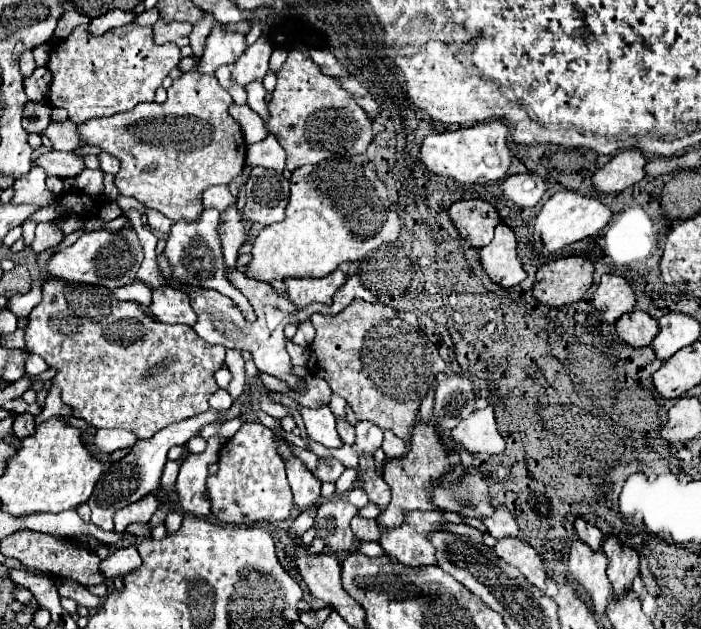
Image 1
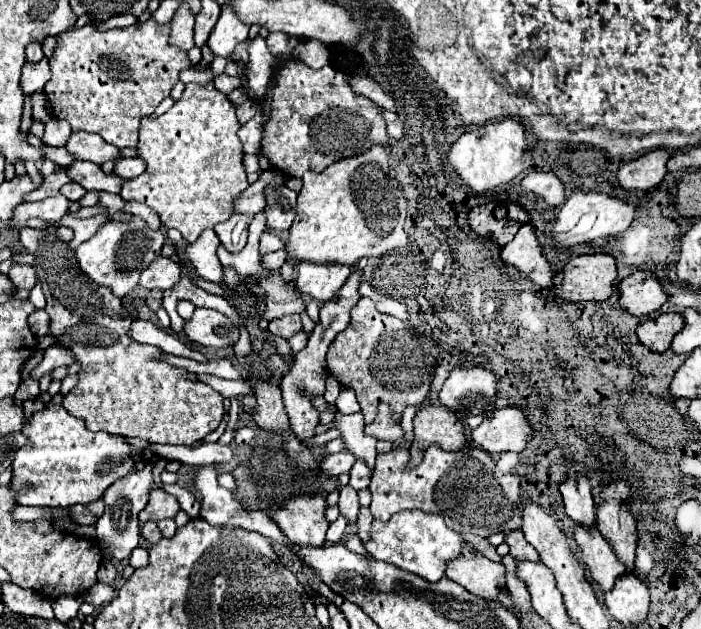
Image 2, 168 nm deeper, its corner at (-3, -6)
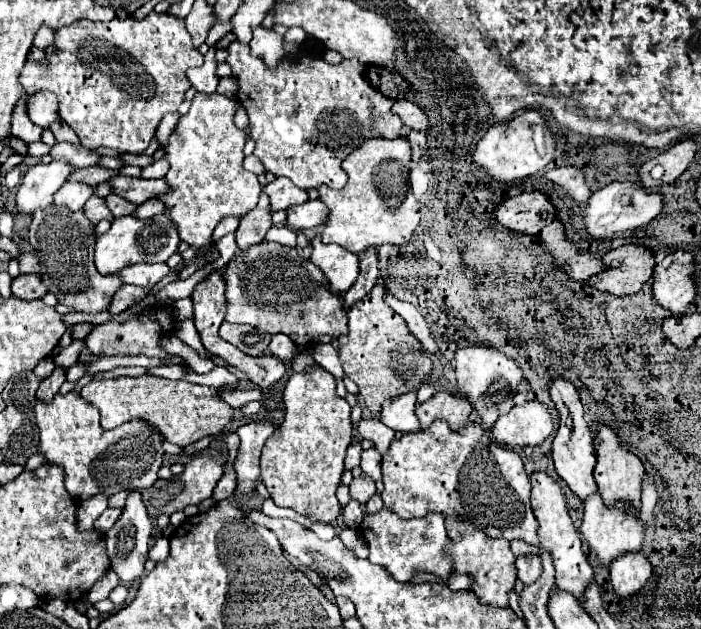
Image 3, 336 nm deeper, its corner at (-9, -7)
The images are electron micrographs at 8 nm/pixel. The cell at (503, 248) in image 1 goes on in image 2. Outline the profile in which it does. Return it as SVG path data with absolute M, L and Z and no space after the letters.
M522 225L516 237L502 247L500 259L506 267L514 267L520 275L528 277L532 283L540 287L552 285L554 269L548 265L546 257L542 255L534 229L530 225Z

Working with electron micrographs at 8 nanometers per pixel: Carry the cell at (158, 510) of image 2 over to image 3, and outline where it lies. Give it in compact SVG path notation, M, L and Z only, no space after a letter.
M220 452L216 458L214 456L194 456L186 466L184 472L178 476L172 476L170 480L158 480L154 486L142 490L142 500L148 510L150 518L156 518L160 514L174 514L178 510L184 510L190 504L200 504L202 500L212 496L214 486L224 474L224 464L226 464L226 452Z

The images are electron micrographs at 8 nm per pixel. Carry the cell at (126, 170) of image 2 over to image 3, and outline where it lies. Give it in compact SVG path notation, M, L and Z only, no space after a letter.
M162 158L162 160L156 160L152 166L146 166L142 168L142 178L164 178L166 172L168 172L170 164Z

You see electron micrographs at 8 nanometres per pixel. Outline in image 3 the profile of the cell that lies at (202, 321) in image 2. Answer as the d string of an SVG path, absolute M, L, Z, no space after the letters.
M224 322L220 326L220 338L234 344L248 356L264 356L264 354L268 354L268 344L270 344L272 336L266 332L260 332L254 326Z

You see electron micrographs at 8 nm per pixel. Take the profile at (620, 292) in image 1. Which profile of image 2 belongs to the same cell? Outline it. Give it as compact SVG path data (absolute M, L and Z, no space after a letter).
M636 271L618 283L618 305L634 317L648 317L668 299L658 279L650 271Z

